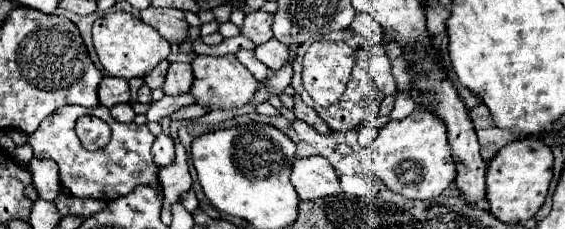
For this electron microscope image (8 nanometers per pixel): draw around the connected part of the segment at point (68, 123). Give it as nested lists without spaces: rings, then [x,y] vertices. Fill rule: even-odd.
[[[64,106],[62,110],[56,110],[48,118],[44,118],[34,134],[30,134],[30,146],[34,150],[36,158],[50,158],[60,166],[60,184],[74,196],[90,196],[104,202],[116,200],[124,194],[128,194],[134,186],[146,184],[146,186],[160,186],[158,182],[158,166],[152,160],[150,148],[154,142],[154,134],[148,130],[146,124],[120,124],[110,116],[110,110],[106,106],[96,108],[84,108],[84,106]],[[82,114],[98,116],[112,128],[110,142],[96,152],[88,152],[82,148],[74,124],[76,118]]]

